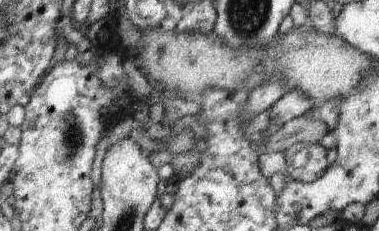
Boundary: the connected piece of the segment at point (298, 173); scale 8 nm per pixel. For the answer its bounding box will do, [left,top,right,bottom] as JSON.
[285,142,331,183]

